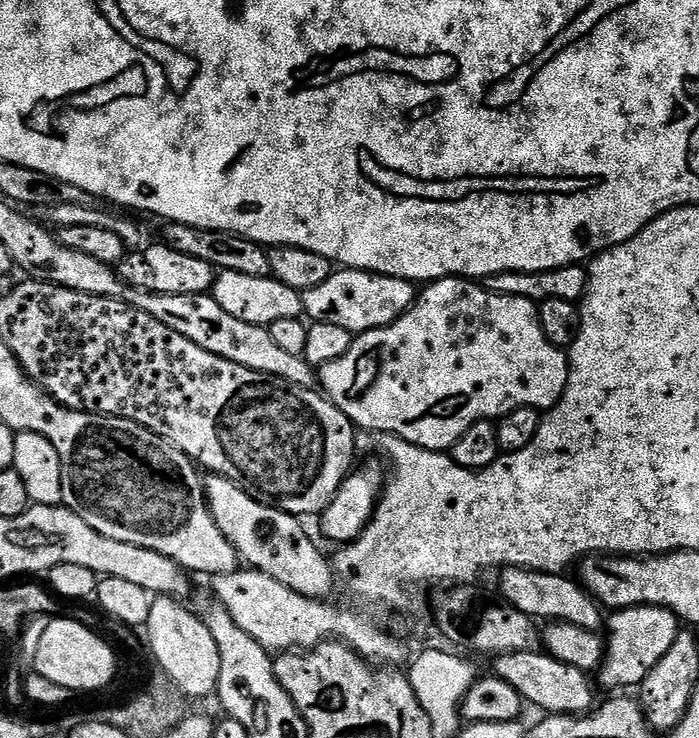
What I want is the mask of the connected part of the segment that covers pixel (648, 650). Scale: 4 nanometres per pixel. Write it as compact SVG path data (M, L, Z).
M639 604L636 608L622 608L613 611L609 616L612 617L609 620L607 617L606 620L609 636L606 636L604 663L598 669L600 684L604 688L639 689L641 682L646 678L646 674L650 674L650 670L654 670L654 666L658 666L662 654L666 654L666 650L670 650L670 646L674 646L674 638L678 638L678 634L682 631L682 621L670 610L649 604Z

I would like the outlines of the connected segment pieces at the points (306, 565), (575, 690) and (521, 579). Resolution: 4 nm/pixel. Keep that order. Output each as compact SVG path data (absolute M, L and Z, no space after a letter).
M209 475L206 480L206 499L218 530L234 546L237 557L244 560L249 569L282 582L294 594L302 594L307 600L324 600L332 592L334 568L320 548L308 537L301 521L288 512L259 504L246 490L221 476Z
M540 650L506 654L495 657L494 674L502 682L514 686L525 701L528 700L544 714L583 714L593 707L589 677L576 668L558 662Z
M506 568L499 573L499 576L500 576L500 592L502 595L504 595L501 596L503 603L507 604L510 607L517 608L517 610L522 612L522 614L526 614L527 616L532 617L533 620L537 622L559 622L561 624L573 624L574 626L578 626L579 628L585 628L587 632L597 631L597 629L601 627L602 624L602 616L600 620L600 612L602 613L601 605L597 604L595 598L586 591L583 584L577 582L575 579L573 579L573 577L572 581L570 578L571 575L557 574L554 572L534 572L532 571L531 568Z

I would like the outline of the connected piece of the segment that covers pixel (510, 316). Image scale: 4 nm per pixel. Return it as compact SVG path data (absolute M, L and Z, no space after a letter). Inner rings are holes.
M468 278L437 280L425 288L428 289L425 292L423 289L417 295L415 304L390 326L359 333L353 339L350 350L342 354L342 358L334 358L334 362L323 364L318 370L318 384L323 395L327 396L334 406L338 406L338 410L342 410L342 414L346 414L346 418L350 418L357 429L364 431L365 428L368 432L376 432L375 434L397 436L399 440L405 440L419 448L447 453L452 444L458 442L458 438L462 438L462 434L466 434L470 426L474 426L474 422L479 420L495 422L519 408L547 410L560 401L568 381L568 354L565 349L554 347L546 338L540 325L540 309L537 301L517 296L499 296Z

